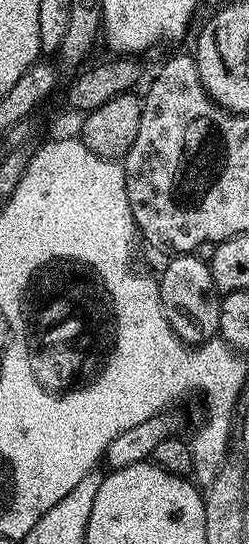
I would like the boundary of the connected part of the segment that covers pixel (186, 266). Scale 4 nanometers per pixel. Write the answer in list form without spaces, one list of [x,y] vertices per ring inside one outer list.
[[[176,255],[164,269],[164,274],[159,274],[160,302],[164,307],[164,314],[172,330],[188,345],[200,345],[204,341],[211,341],[220,331],[220,299],[221,293],[216,289],[214,275],[209,262],[198,259],[195,255]]]

